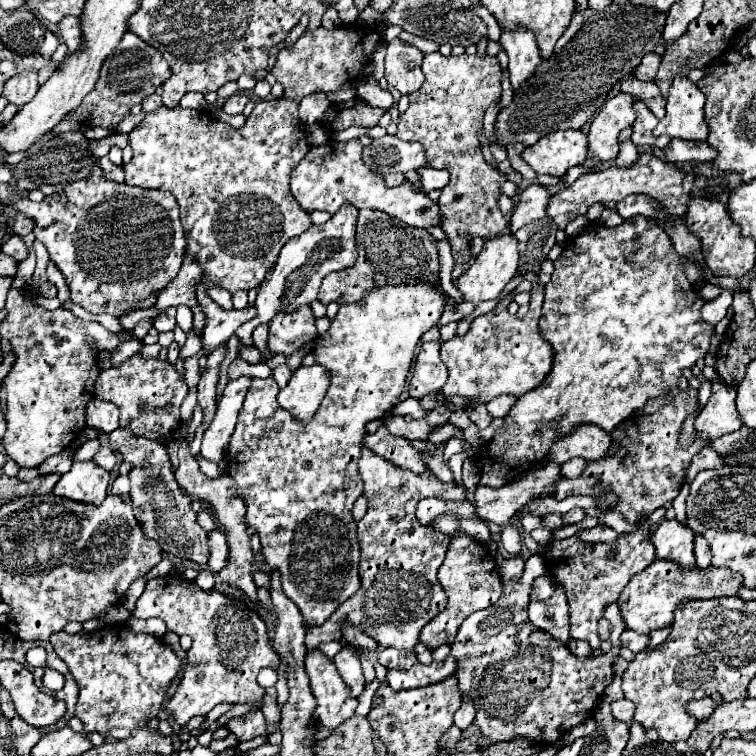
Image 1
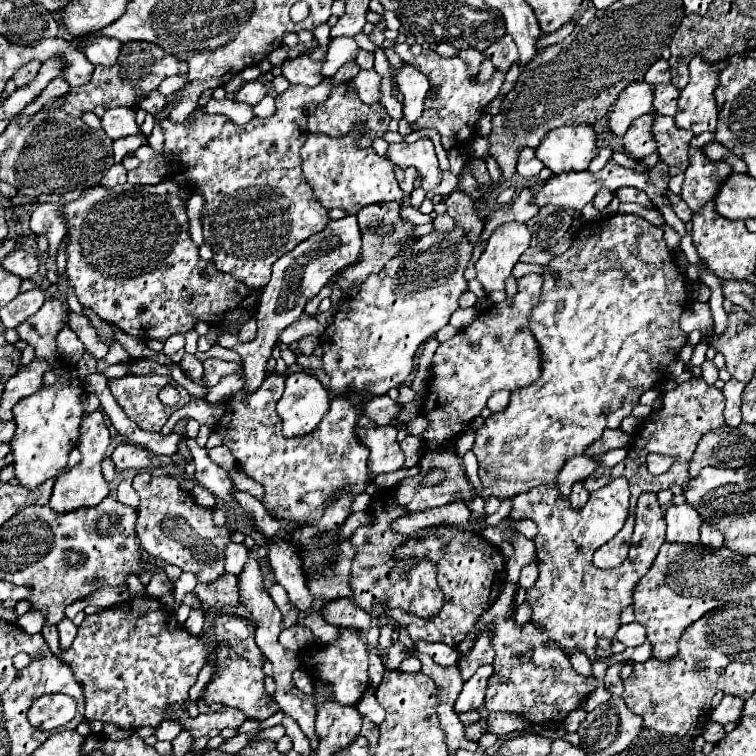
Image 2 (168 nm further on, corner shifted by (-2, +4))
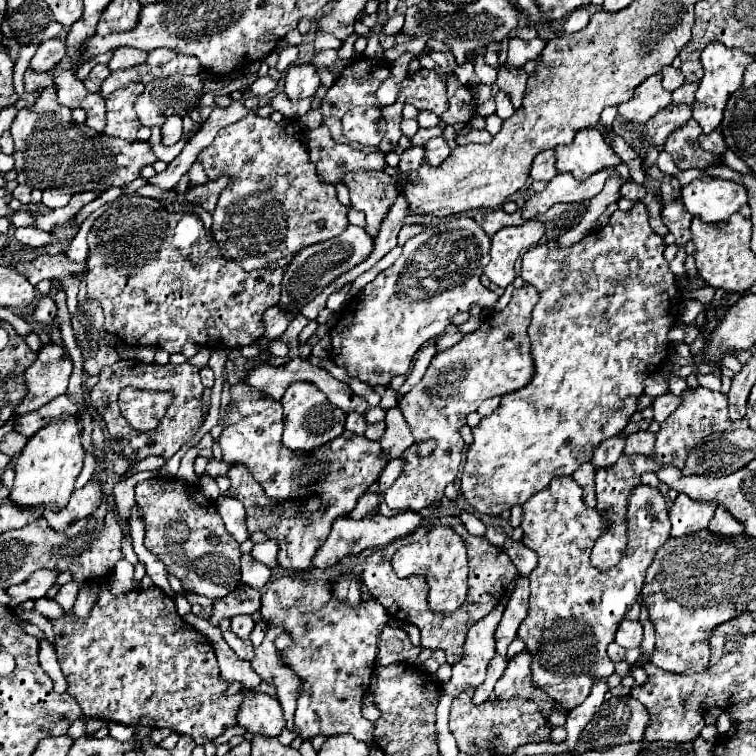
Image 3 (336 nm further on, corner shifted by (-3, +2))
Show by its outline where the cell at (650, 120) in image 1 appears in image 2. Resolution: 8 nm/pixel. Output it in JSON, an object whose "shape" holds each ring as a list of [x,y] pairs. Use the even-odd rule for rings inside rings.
{"shape":[[[658,116],[654,120],[654,134],[658,142],[660,158],[670,166],[670,176],[678,176],[690,164],[690,140],[692,132],[686,132],[674,124],[672,116]]]}

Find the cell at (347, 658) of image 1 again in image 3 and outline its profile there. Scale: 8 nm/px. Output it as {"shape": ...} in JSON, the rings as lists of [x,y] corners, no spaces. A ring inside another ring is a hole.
{"shape":[[[279,578],[269,584],[261,598],[261,614],[271,624],[281,624],[293,636],[289,650],[283,650],[283,660],[301,678],[303,690],[297,700],[295,728],[307,740],[315,734],[351,734],[361,742],[371,744],[375,726],[361,714],[363,694],[371,684],[371,674],[377,658],[377,642],[389,614],[379,602],[365,600],[359,608],[347,608],[339,602],[325,580]]]}

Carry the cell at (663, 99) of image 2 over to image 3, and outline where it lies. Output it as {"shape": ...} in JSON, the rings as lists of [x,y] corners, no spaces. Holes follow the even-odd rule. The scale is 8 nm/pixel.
{"shape":[[[697,82],[679,86],[675,92],[671,92],[671,102],[673,102],[673,104],[689,104],[689,106],[691,106],[691,102],[693,102],[693,94],[695,94],[697,86],[699,86]]]}

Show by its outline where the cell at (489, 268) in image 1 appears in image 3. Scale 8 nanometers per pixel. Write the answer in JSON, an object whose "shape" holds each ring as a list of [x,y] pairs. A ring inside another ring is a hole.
{"shape":[[[529,220],[521,226],[509,226],[499,230],[491,240],[491,260],[485,266],[483,274],[493,284],[505,288],[515,280],[515,260],[521,256],[523,250],[533,248],[543,238],[543,234],[543,224],[537,220]]]}

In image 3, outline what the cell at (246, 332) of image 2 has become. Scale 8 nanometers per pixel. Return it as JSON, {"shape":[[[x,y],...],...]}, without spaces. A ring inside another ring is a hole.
{"shape":[[[271,306],[265,314],[263,314],[263,328],[265,328],[265,338],[269,338],[269,340],[275,340],[275,338],[279,338],[283,332],[285,332],[285,328],[289,326],[289,322],[293,320],[295,316],[293,314],[283,314],[283,310],[279,310],[277,306]]]}

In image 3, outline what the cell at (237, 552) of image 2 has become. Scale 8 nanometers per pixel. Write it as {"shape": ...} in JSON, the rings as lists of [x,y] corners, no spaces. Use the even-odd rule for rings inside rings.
{"shape":[[[251,554],[241,556],[241,582],[243,584],[247,584],[255,590],[261,590],[269,582],[269,576],[271,576],[269,566],[253,560]]]}

